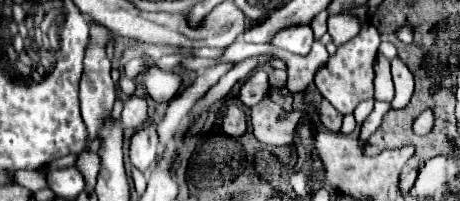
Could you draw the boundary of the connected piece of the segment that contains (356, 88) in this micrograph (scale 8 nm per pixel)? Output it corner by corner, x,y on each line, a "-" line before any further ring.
364,24
360,34
350,42
338,46
334,56
330,56
328,64
316,72
316,86
322,96
342,114
352,114
354,108
362,102
372,98
374,94
374,60
380,46
380,34
372,24

